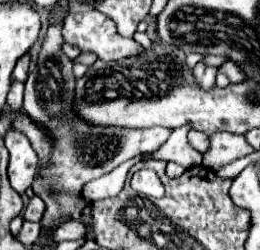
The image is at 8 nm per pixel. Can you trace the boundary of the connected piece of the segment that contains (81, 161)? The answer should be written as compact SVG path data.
M62 22L58 24L50 24L48 32L46 32L46 40L44 46L38 54L38 64L36 68L28 74L28 80L24 82L24 112L28 116L32 116L32 120L40 120L46 128L50 128L50 134L56 138L54 140L54 156L50 160L50 164L46 168L40 168L38 178L34 180L32 188L34 192L46 202L46 214L42 218L42 234L44 234L44 226L48 226L48 218L52 218L52 214L68 214L74 220L80 220L82 224L86 224L88 228L88 214L90 214L90 200L82 200L78 198L82 192L82 186L94 178L100 178L104 174L108 174L110 170L114 170L116 166L120 166L122 162L142 154L142 152L156 152L168 138L170 132L168 128L142 128L142 130L124 130L124 128L94 128L88 126L84 122L78 122L78 118L72 112L72 94L74 94L74 76L72 76L72 62L70 58L66 58L60 50L60 46L64 44L62 40Z

